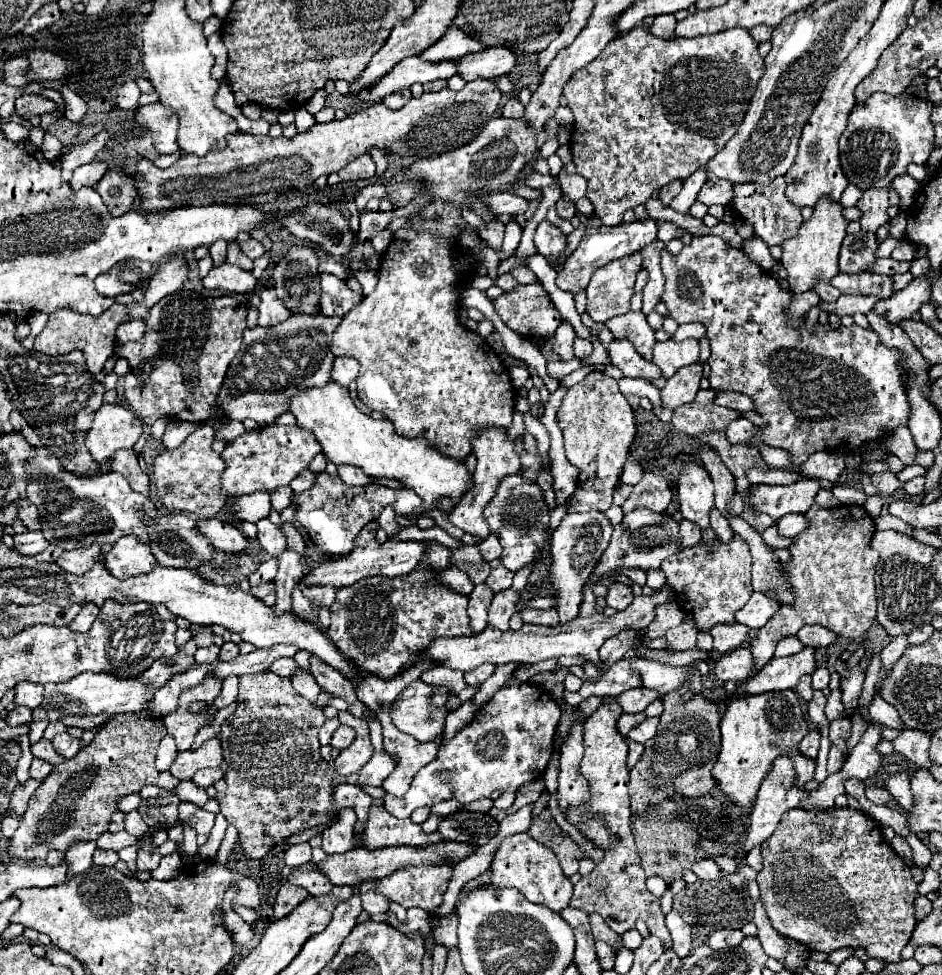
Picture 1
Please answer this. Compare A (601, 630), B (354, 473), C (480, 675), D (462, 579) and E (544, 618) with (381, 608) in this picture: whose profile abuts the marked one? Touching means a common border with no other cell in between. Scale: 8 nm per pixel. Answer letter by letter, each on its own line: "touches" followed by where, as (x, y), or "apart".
A: touches (444, 637)
B: apart
C: apart
D: touches (449, 587)
E: apart

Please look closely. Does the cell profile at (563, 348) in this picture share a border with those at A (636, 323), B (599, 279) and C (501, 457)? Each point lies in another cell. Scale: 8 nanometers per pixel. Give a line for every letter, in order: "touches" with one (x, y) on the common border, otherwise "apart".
A: apart
B: apart
C: apart

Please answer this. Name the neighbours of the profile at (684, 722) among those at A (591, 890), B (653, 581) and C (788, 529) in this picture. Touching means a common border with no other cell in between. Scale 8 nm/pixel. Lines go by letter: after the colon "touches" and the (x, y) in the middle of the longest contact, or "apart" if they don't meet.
A: touches (628, 793)
B: apart
C: apart

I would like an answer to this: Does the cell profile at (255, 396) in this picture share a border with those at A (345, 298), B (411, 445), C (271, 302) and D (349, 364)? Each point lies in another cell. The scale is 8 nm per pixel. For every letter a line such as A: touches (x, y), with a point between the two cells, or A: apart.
A: touches (330, 315)
B: touches (304, 391)
C: touches (273, 326)
D: touches (331, 368)

